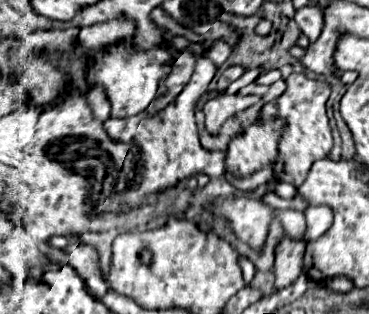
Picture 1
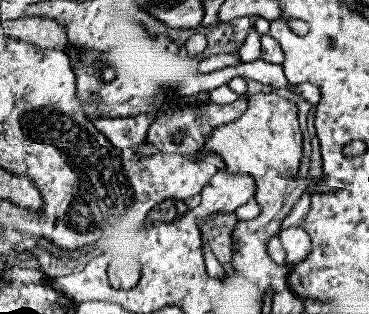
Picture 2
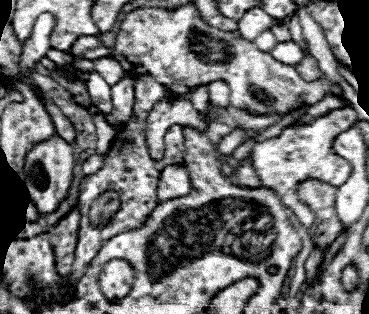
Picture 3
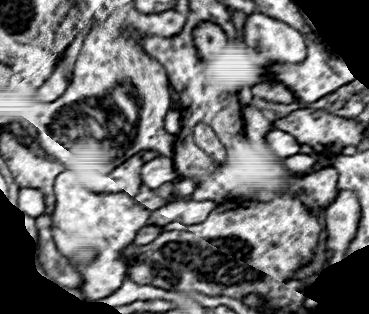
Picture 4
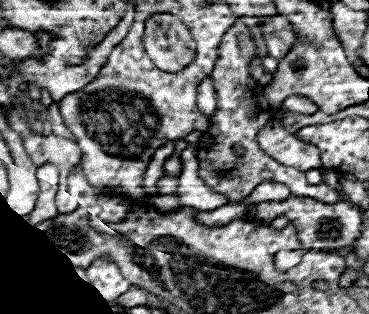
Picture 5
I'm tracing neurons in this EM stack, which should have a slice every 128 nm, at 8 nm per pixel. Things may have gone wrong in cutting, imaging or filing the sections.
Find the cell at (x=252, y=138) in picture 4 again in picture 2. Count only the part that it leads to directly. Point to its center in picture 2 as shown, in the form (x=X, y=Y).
(x=222, y=95)

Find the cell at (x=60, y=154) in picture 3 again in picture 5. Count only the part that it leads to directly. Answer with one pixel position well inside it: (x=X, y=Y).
(x=279, y=35)

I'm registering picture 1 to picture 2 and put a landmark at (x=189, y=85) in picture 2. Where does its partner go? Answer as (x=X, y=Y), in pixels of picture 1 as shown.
(x=229, y=74)

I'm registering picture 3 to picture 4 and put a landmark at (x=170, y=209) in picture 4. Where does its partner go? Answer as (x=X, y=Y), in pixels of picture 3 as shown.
(x=227, y=113)

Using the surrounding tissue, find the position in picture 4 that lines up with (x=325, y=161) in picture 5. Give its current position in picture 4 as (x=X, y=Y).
(x=299, y=145)

